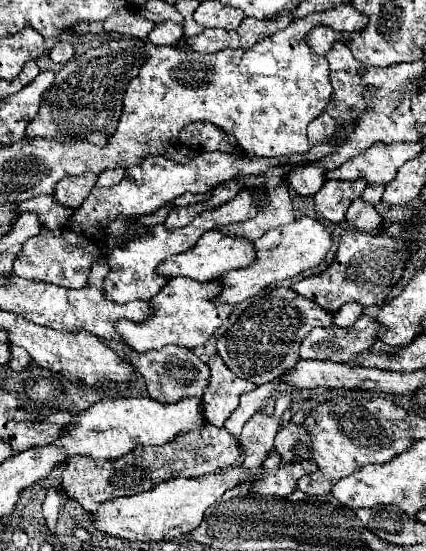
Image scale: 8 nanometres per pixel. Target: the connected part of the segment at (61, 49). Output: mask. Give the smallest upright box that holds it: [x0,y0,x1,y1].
[48,41,74,63]

